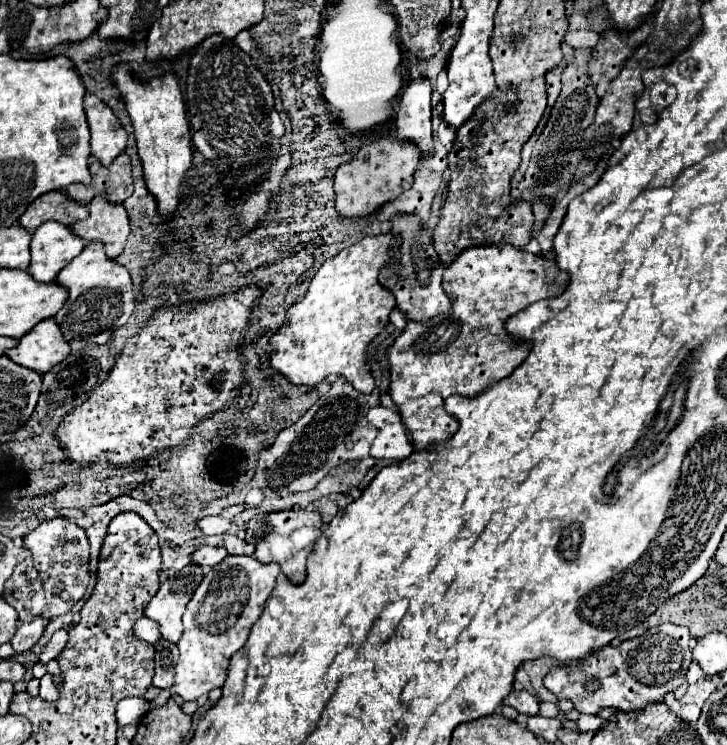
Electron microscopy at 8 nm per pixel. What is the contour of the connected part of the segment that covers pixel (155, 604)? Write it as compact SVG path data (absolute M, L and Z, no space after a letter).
M188 564L174 578L162 582L158 594L144 606L144 616L160 626L160 638L168 642L178 642L182 636L182 614L194 588L198 588L204 570L196 564Z

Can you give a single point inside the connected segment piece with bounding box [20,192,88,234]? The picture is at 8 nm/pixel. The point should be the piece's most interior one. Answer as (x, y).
(57, 206)

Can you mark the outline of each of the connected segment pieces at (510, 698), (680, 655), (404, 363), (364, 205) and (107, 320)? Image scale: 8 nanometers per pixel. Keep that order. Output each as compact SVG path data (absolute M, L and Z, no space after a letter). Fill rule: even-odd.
M526 690L510 692L502 704L516 708L520 714L528 714L528 716L538 714L538 698L534 694L530 694L530 692L526 692Z
M658 624L650 630L646 630L644 636L632 638L632 640L624 640L620 646L604 646L598 652L592 652L590 656L586 656L584 660L580 660L574 666L556 666L550 668L550 672L544 678L544 686L558 698L566 698L574 704L574 708L582 714L596 714L602 708L616 708L616 710L624 710L624 712L632 712L638 708L644 708L644 704L648 704L650 700L662 700L668 692L674 692L686 676L686 670L692 662L692 650L690 650L690 632L682 626L676 624ZM588 680L600 680L602 688L596 692L588 692L584 688L584 682Z
M512 244L472 246L462 250L458 258L444 270L444 292L452 308L444 316L436 316L426 324L410 322L388 350L390 360L390 396L410 430L416 450L450 440L458 430L458 420L444 410L444 400L452 394L474 398L484 388L510 376L516 364L522 364L530 346L506 332L506 320L542 298L560 296L570 276L556 266L556 282L548 284L546 276L554 276L554 260L542 254L520 250Z
M366 138L364 146L360 148L360 152L356 154L354 160L342 164L336 170L334 176L334 192L336 192L336 212L344 218L364 218L370 216L372 212L376 212L380 206L384 206L386 202L398 198L404 190L408 190L412 186L412 176L418 168L420 162L420 150L410 144L410 142L398 142L394 138Z
M88 242L82 254L60 270L56 284L68 290L68 300L56 314L56 324L68 342L86 340L92 344L106 344L112 332L124 326L134 310L130 272L116 260L106 258L100 242Z

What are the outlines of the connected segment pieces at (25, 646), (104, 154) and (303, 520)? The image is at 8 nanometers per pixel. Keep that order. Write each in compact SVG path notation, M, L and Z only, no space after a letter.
M34 618L30 624L22 624L18 626L14 638L10 640L12 648L20 654L20 652L26 652L30 650L42 636L44 632L44 618Z
M94 94L84 98L84 112L90 126L90 154L104 166L110 166L110 162L124 152L128 134L114 112Z
M284 510L264 516L254 516L246 528L246 542L256 546L254 558L262 564L276 562L282 568L282 574L294 582L302 584L306 578L306 558L312 552L314 542L322 534L322 520L318 512L310 510Z

